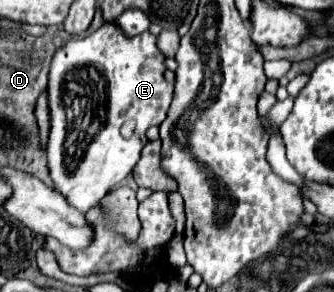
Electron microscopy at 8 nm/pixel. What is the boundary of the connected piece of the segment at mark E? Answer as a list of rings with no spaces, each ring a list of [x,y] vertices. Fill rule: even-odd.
[[[107,22],[97,32],[81,40],[69,40],[53,54],[47,82],[51,112],[51,132],[47,144],[49,172],[55,188],[73,202],[79,212],[93,208],[109,190],[125,180],[137,164],[143,144],[147,144],[147,128],[165,120],[173,96],[173,84],[163,78],[165,56],[159,52],[155,42],[157,38],[149,32],[129,38],[115,24]]]

